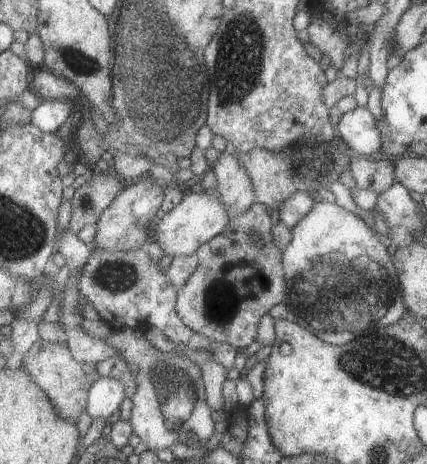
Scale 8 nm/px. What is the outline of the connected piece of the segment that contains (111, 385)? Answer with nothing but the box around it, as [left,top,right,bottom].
[88,376,126,419]

